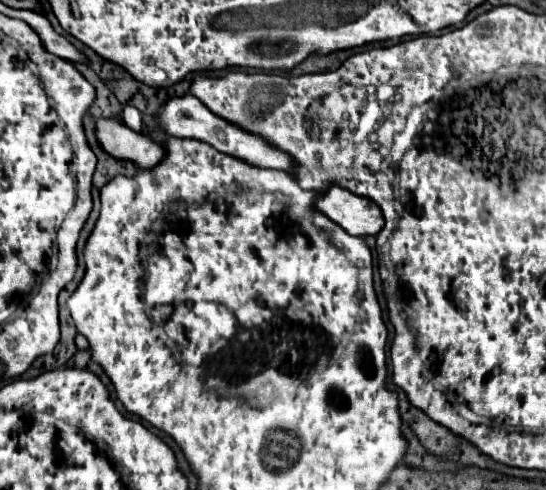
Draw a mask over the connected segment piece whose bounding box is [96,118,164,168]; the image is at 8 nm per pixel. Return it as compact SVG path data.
M98 118L96 136L100 146L114 158L126 158L138 164L138 168L152 168L162 160L164 148L152 142L148 136L138 134L118 122L116 118Z

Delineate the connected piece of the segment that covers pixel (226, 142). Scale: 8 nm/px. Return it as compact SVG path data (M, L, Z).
M194 94L170 98L164 104L164 110L158 120L160 120L162 128L166 130L166 134L170 134L170 136L196 138L196 140L208 142L216 150L220 150L224 154L232 154L236 158L242 158L254 166L278 168L278 170L288 170L288 172L294 170L294 162L290 162L290 158L286 158L286 154L282 154L276 146L266 146L266 142L262 142L262 138L254 138L254 134L246 134L246 130L238 130L238 126L230 126L230 122L226 122L224 118L218 118L218 114L214 116L214 112L208 110L206 104L198 102L198 98L194 98Z

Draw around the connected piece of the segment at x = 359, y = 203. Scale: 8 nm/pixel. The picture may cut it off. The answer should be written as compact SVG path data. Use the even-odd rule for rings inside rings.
M332 186L316 202L316 208L352 236L378 234L384 226L384 214L370 198L350 194L340 186Z

